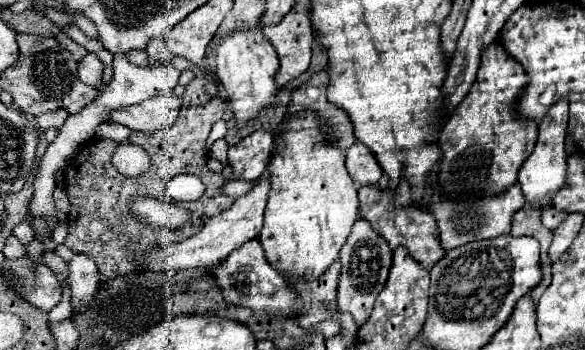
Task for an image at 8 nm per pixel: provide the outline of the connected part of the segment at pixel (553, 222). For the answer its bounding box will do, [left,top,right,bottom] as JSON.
[543,208,567,230]

